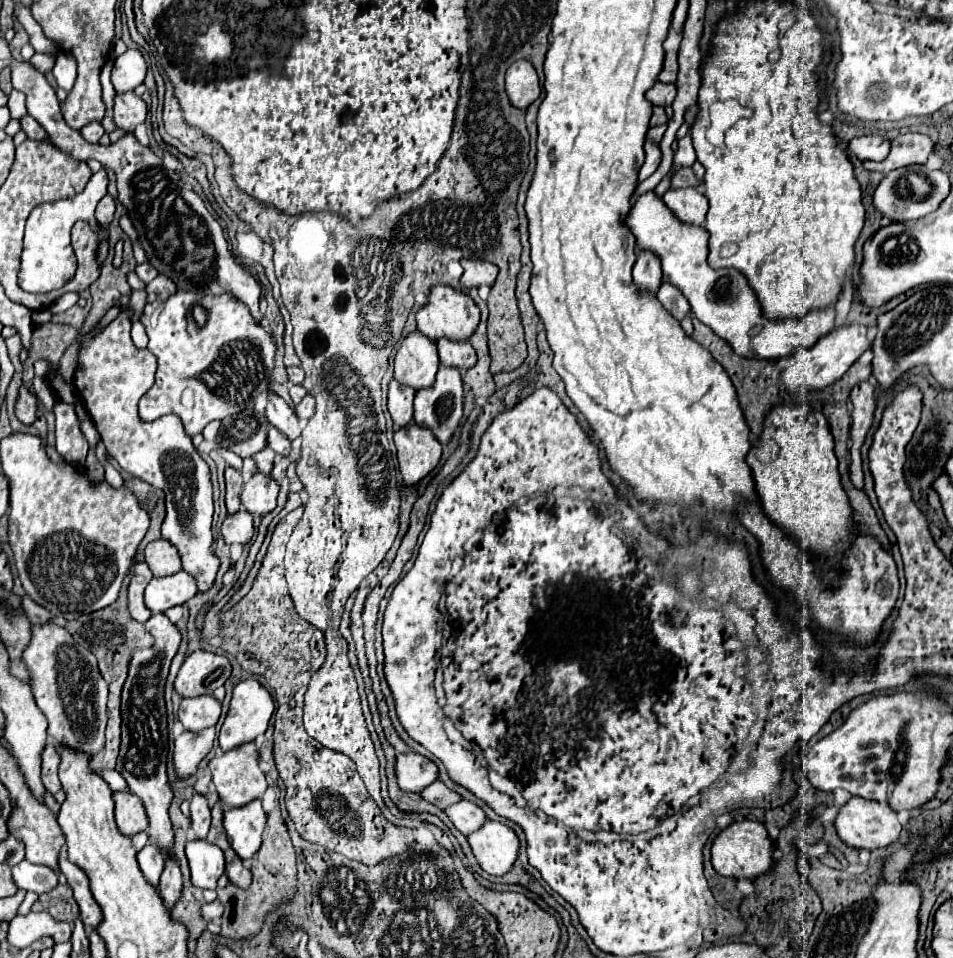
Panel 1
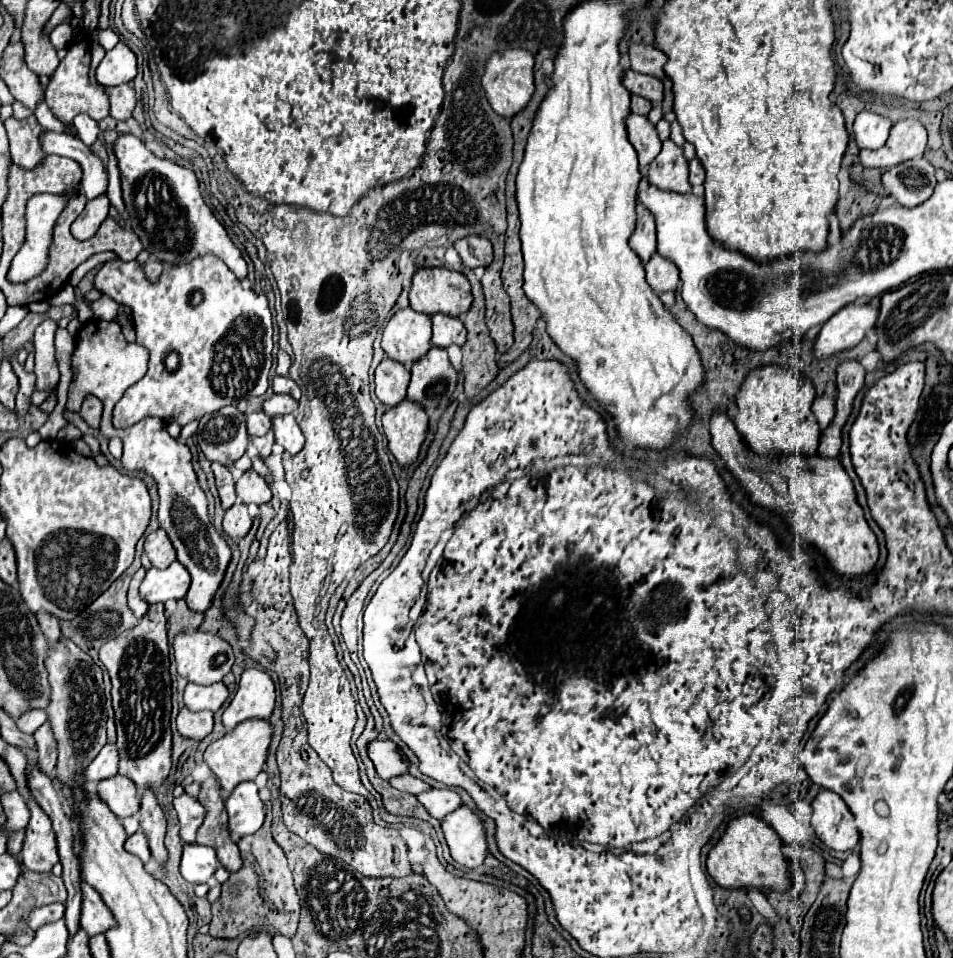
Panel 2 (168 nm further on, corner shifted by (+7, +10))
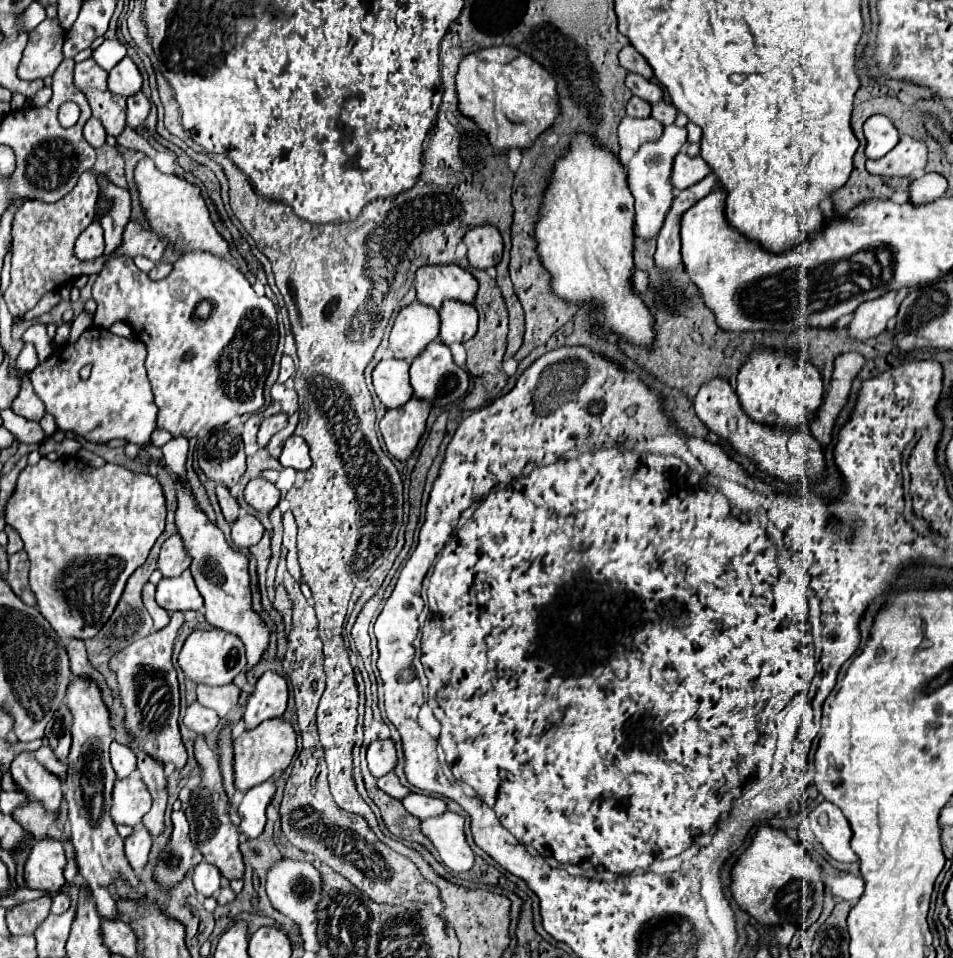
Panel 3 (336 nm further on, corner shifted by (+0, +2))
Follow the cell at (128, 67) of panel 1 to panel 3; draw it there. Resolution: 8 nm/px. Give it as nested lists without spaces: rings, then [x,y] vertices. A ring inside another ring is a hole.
[[[125,56],[111,72],[109,72],[109,90],[113,94],[121,94],[121,96],[133,96],[141,90],[141,72],[137,68],[137,64]]]

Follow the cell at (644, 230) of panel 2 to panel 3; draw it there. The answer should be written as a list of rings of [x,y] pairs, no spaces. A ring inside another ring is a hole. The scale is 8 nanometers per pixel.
[[[675,124],[665,126],[661,138],[641,144],[641,148],[631,156],[631,160],[625,166],[627,178],[629,178],[629,190],[635,198],[635,232],[641,238],[655,238],[657,232],[661,230],[661,224],[673,200],[673,186],[671,186],[673,158],[677,156],[677,152],[685,142],[687,142],[685,128],[679,128]]]

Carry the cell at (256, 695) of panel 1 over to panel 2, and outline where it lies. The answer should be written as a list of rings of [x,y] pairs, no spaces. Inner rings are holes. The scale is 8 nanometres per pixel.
[[[256,668],[244,670],[238,682],[238,690],[222,714],[224,728],[230,732],[248,718],[268,720],[274,710],[274,690],[274,682],[266,672]]]

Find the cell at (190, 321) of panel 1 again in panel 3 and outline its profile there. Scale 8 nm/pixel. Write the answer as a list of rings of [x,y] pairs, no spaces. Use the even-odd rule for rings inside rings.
[[[99,176],[99,188],[105,184],[113,192],[113,212],[101,226],[105,230],[105,252],[107,258],[103,270],[93,284],[93,298],[97,302],[95,326],[109,328],[113,322],[123,320],[133,326],[135,334],[147,346],[147,374],[153,386],[155,404],[159,408],[157,426],[165,428],[171,436],[203,438],[217,424],[225,424],[235,416],[253,414],[263,406],[263,384],[269,376],[273,356],[277,350],[277,310],[269,298],[257,296],[245,274],[229,260],[215,254],[193,250],[183,254],[167,278],[153,282],[141,272],[129,256],[119,256],[117,248],[123,240],[125,224],[131,216],[131,196],[127,190],[109,184]]]

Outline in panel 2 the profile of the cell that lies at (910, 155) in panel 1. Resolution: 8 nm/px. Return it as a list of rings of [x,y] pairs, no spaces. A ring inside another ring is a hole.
[[[910,118],[892,126],[886,146],[878,150],[860,150],[860,162],[866,168],[888,168],[916,158],[926,148],[926,128]]]

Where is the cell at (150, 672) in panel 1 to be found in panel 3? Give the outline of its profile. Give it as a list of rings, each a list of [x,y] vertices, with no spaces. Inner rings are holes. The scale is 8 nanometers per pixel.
[[[173,612],[171,622],[137,642],[125,648],[121,654],[113,656],[111,670],[119,680],[119,696],[125,708],[125,724],[131,736],[137,740],[137,746],[157,760],[171,762],[175,768],[181,768],[187,762],[187,750],[183,746],[177,718],[179,718],[179,684],[177,672],[171,664],[173,640],[179,628],[185,622],[183,612]]]

